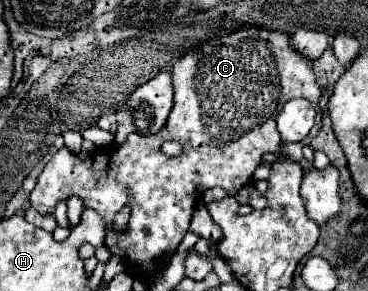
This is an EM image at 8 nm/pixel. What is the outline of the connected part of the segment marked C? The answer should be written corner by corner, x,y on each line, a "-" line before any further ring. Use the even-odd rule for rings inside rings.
240,27
232,33
220,35
192,49
178,63
174,63
172,83
174,83
174,107
166,125
156,135
130,133
122,147
110,147
108,160
107,155
102,151
94,151
86,161
80,161
74,153
62,147
46,163
34,191
30,193
30,207
34,207
40,213
52,213
60,199
66,199
68,195
78,195
84,201
84,207
92,207
104,217
108,227
114,227
112,219
130,201
132,213
130,213
128,229
124,233
116,233
114,229
108,229
106,247
112,253
120,255
128,263
130,271
144,271
148,275
152,275
158,269
158,259
164,253
176,251
184,233
190,227
194,205
200,201
204,191
208,191
214,185
220,185
228,195
236,195
244,185
250,183
254,169
260,165
264,153
284,153
296,163
300,163
302,147
310,145
310,141
320,131
320,117
316,117
312,131
300,143
284,143
278,135
278,129
276,129
278,105
294,97
304,97
318,109
318,99
320,99
318,77
312,71
310,61
292,47
290,35
280,31
-
168,139
176,139
184,145
182,155
168,157
160,151
160,145

